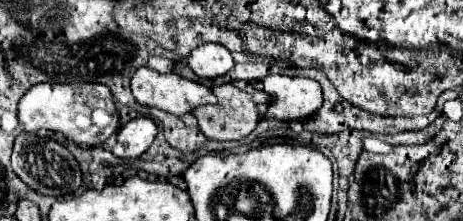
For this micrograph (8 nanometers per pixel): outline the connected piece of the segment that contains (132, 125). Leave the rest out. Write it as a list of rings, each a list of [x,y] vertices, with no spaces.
[[[136,117],[118,131],[112,153],[122,159],[136,159],[152,145],[156,133],[158,127],[150,117]]]

